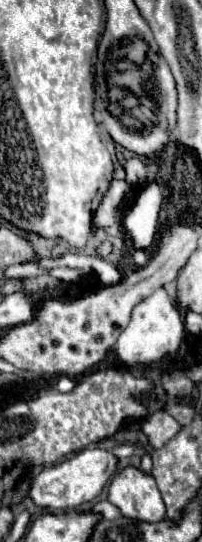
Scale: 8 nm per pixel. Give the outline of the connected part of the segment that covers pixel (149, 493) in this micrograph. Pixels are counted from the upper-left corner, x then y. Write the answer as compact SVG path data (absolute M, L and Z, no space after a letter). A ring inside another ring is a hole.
M124 468L112 478L108 488L108 502L118 506L120 514L126 518L140 518L144 522L160 522L166 518L162 494L156 486L156 480L150 474L142 474L138 468Z

